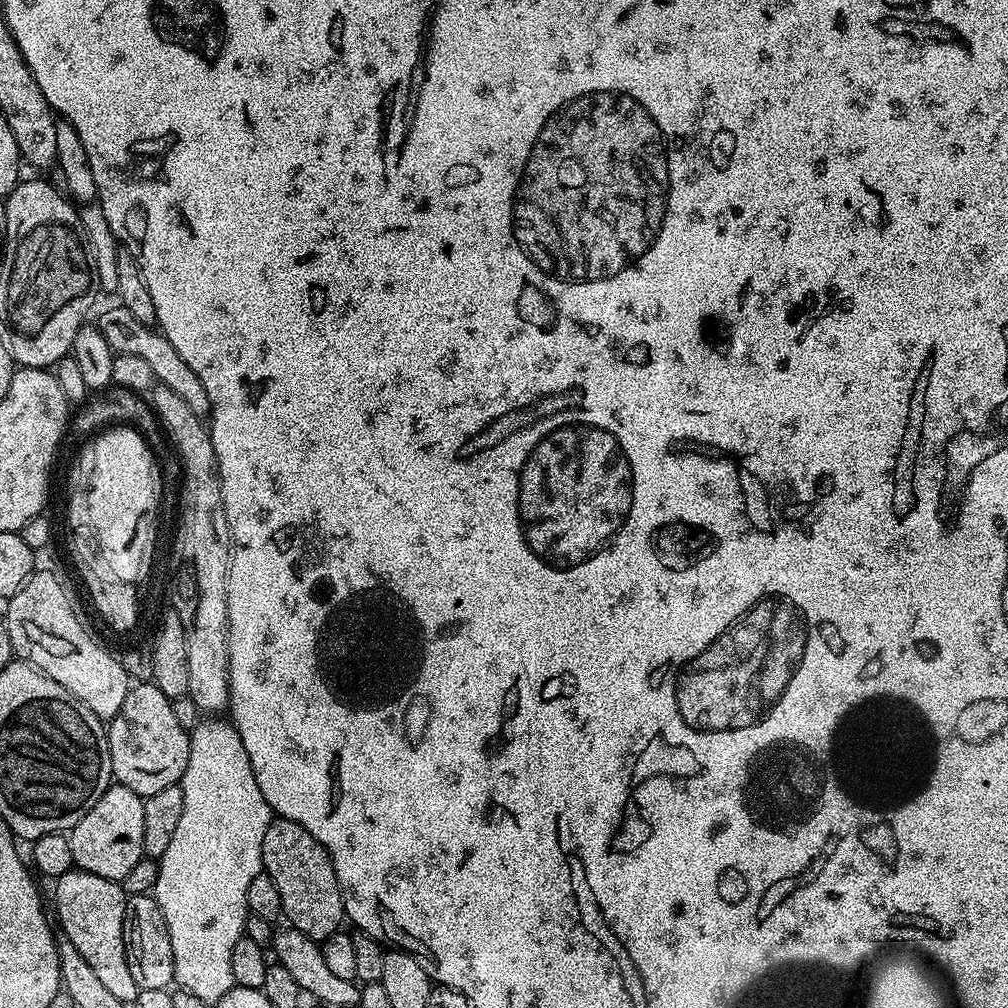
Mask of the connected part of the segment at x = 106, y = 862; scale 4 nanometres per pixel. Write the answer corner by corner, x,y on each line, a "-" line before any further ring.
113,783
90,806
90,814
70,829
70,850
74,850
74,865
81,872
98,874
122,882
145,859
142,846
142,806
144,801
134,790

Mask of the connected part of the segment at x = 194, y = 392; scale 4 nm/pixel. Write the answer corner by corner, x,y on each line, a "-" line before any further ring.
119,306
106,309
101,314
100,320
98,319
98,327
102,338
106,338
106,342
112,347
113,353
144,359
150,366
150,370
154,370
157,381
167,384
170,390
174,390
174,394
178,394
178,398
182,398
182,402
186,402
186,406
190,406
190,410
194,410
196,416
204,418
211,413
212,403
206,394
206,386
202,386
202,382
198,382
198,374
194,374
194,370
190,370
190,366
186,366
182,354
178,354
178,350
174,350
174,346
170,346
170,342
165,338
163,332
138,322
138,318
134,318
134,314
130,314
130,310

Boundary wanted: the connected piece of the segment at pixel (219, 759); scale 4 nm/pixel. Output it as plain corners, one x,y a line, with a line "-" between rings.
204,718
190,733
190,762
179,785
182,790
182,818
174,829
170,847
158,858
157,882
154,895
166,918
166,926
172,931
172,947
188,948
188,976
200,980
198,995
202,1002
214,1006
233,988
230,970
230,953
234,942
244,935
244,924
249,918
246,889
250,881
261,875
262,838
272,825
272,807
262,798
254,770
250,766
250,754
242,746
238,730
224,718

